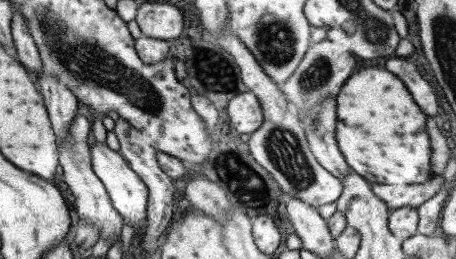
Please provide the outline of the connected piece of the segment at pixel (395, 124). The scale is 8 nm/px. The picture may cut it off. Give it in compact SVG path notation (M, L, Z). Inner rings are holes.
M367 67L353 73L345 81L337 97L336 131L336 142L348 167L369 182L385 185L413 185L427 181L433 175L431 145L425 129L425 115L421 113L411 93L405 89L405 85L399 81L399 77L395 77L385 69Z

